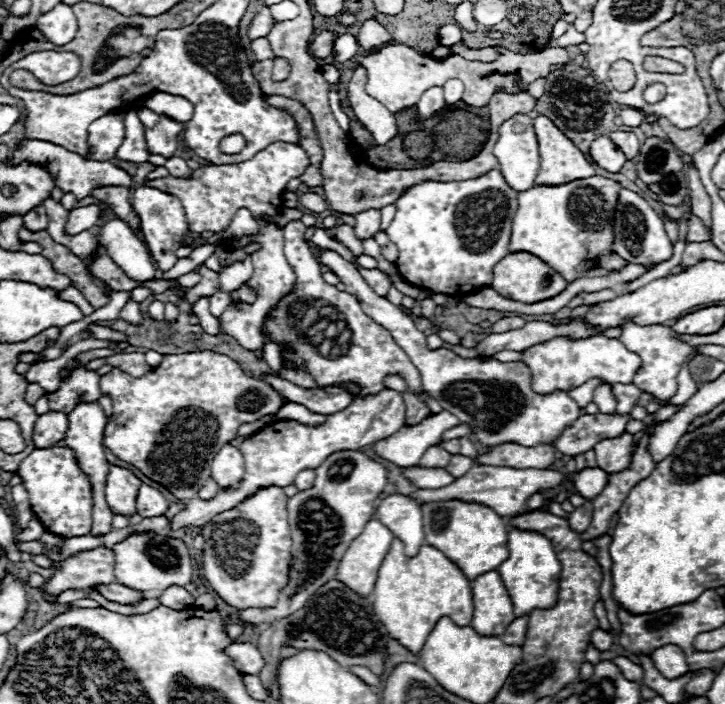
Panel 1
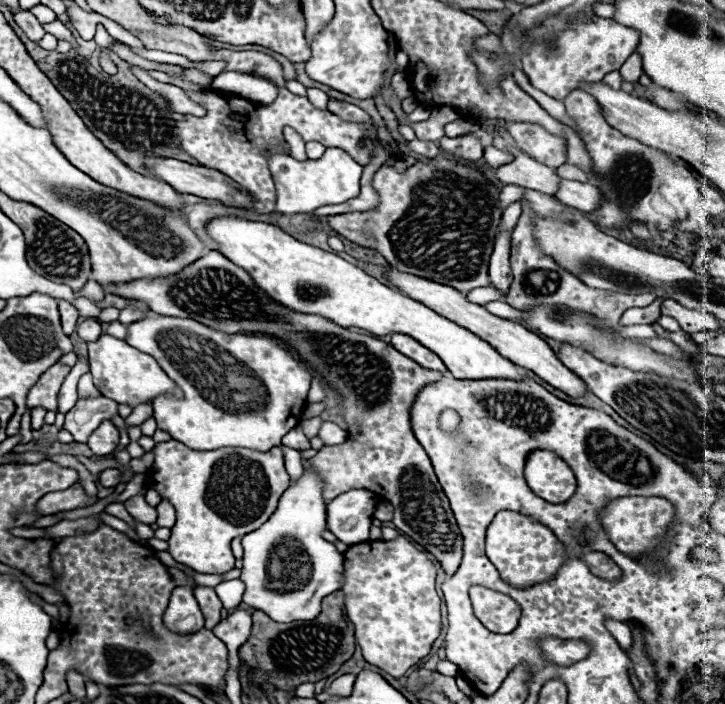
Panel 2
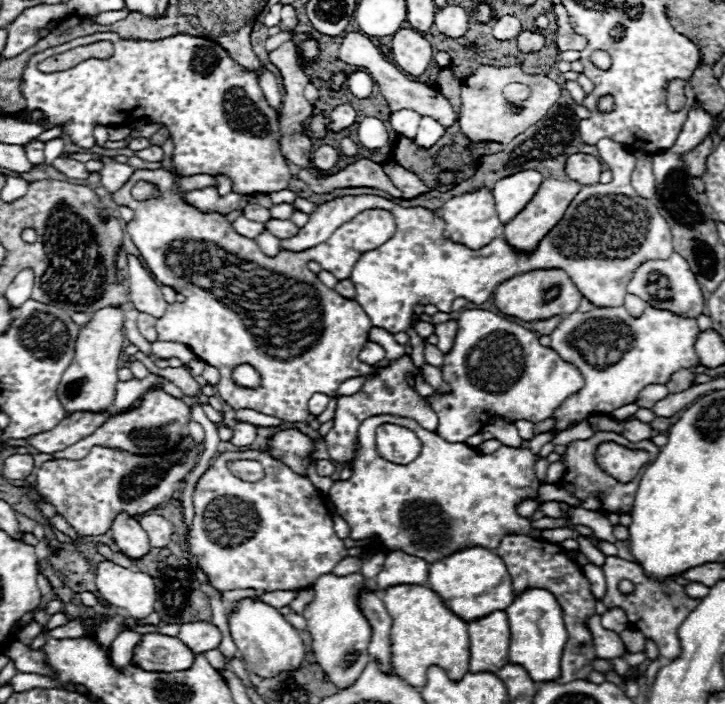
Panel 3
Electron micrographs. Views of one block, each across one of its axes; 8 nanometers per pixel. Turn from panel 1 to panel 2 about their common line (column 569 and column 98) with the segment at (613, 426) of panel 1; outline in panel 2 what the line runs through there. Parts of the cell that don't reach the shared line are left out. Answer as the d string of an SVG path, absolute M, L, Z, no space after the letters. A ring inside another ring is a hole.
M108 420L108 422L102 422L102 424L94 430L92 438L88 440L88 446L92 448L94 454L106 456L106 454L112 454L112 452L116 450L118 442L120 442L120 432L118 432L116 426Z

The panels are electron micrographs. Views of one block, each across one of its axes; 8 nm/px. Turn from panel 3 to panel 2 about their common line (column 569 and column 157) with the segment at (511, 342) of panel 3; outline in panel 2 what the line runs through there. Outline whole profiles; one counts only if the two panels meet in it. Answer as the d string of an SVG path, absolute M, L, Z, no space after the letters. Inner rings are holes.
M102 334L96 342L90 342L88 344L88 362L90 362L90 372L94 376L96 388L106 398L116 400L118 404L136 408L138 404L152 402L152 398L156 398L160 394L172 394L176 398L182 398L176 382L172 382L168 378L168 374L164 374L164 370L160 370L160 364L150 354L144 354L144 352L128 346L120 338Z

